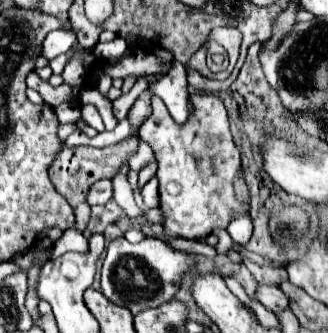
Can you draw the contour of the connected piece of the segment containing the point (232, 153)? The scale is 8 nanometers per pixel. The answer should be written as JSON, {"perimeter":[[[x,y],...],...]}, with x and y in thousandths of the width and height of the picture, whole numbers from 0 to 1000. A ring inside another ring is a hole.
{"perimeter":[[[585,282],[591,336],[567,372],[537,372],[482,288],[463,291],[460,318],[463,348],[427,378],[421,402],[482,468],[482,625],[500,703],[610,727],[646,691],[689,685],[720,643],[756,643],[756,607],[726,601],[713,571],[732,523],[732,456],[707,426],[683,306],[652,282]]]}

